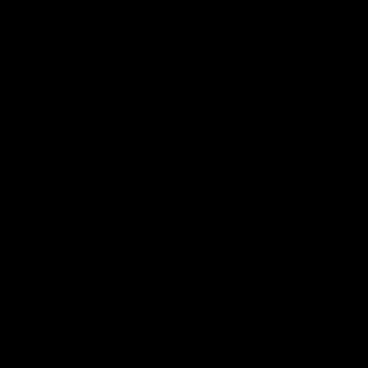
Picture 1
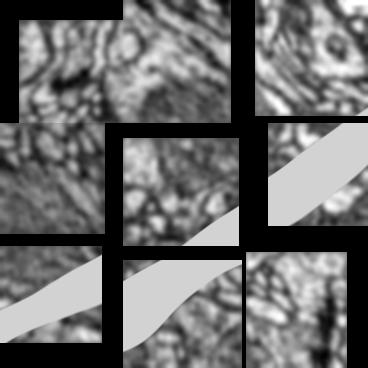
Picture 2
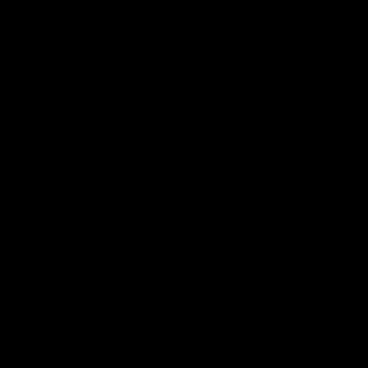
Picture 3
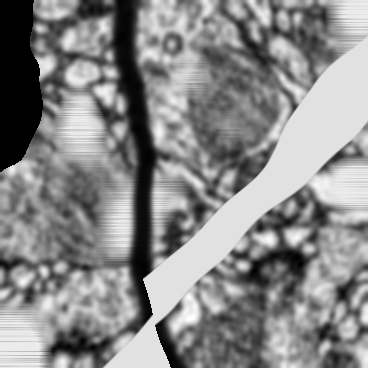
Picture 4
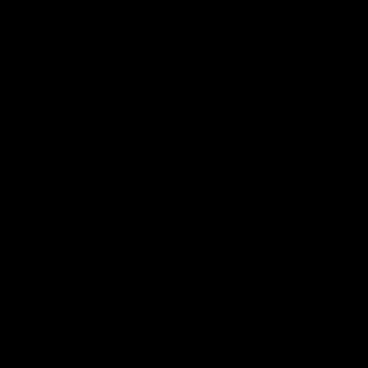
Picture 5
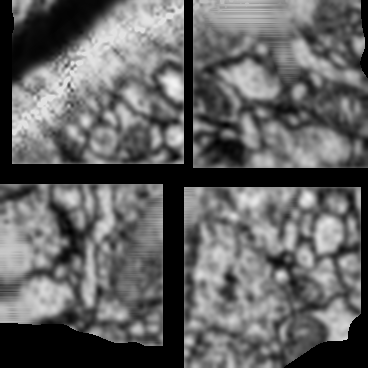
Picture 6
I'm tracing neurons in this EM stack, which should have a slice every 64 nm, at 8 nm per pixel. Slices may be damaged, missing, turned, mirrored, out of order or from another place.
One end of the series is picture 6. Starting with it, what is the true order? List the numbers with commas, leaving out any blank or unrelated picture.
6, 4, 2

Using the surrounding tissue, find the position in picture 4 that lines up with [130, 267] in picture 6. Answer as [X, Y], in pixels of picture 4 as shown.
[218, 359]

